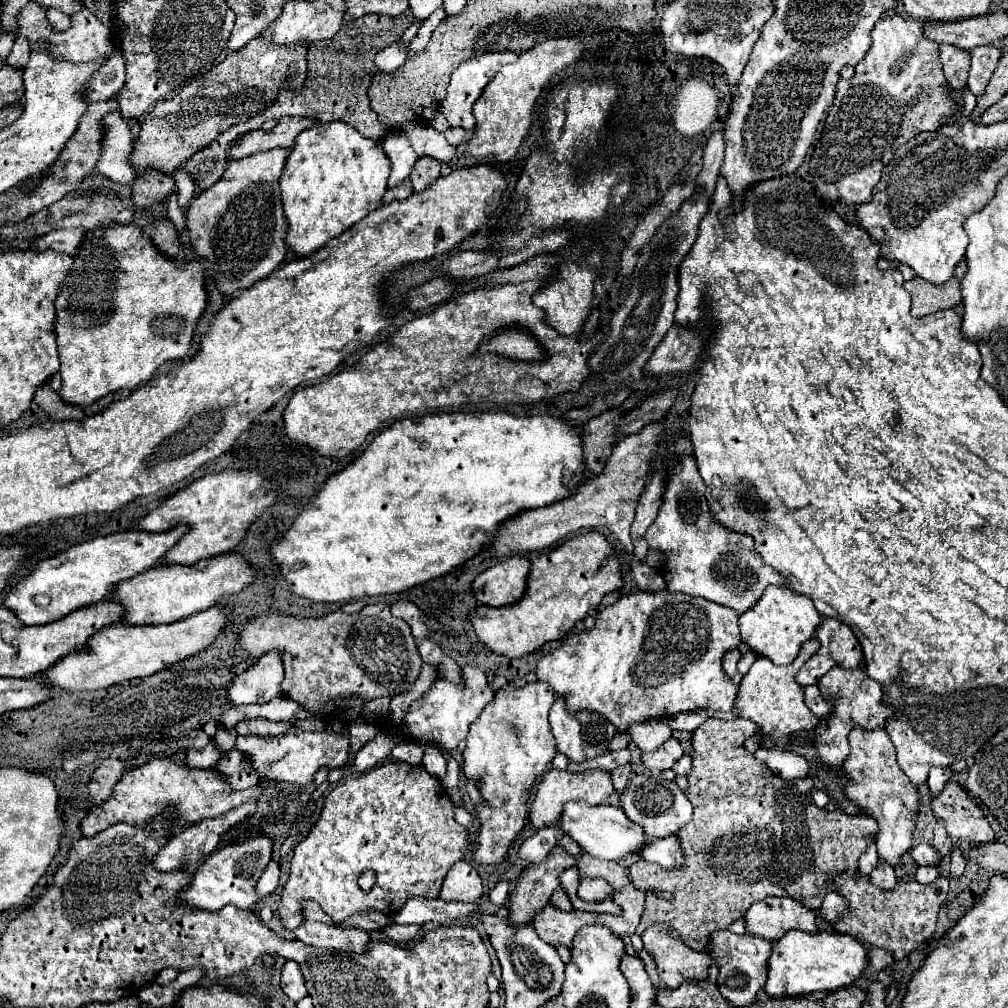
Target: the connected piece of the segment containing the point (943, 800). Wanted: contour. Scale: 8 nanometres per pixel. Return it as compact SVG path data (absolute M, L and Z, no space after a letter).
M950 781L940 795L932 799L932 813L946 823L946 831L954 839L990 843L994 831L986 821L974 797L956 781Z

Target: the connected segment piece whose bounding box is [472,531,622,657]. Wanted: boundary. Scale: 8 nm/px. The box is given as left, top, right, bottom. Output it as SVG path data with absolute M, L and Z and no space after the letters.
M598 531L576 535L560 547L532 559L528 589L520 603L506 607L478 605L472 611L472 627L478 639L494 653L522 657L548 641L562 639L588 611L596 609L604 595L622 587L622 563L612 543Z

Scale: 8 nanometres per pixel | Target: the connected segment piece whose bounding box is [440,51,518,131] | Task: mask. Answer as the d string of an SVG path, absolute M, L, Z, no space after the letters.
M506 51L506 53L488 53L488 55L480 55L480 59L464 61L459 65L450 77L448 95L442 101L442 105L440 105L440 113L448 119L448 123L452 127L462 127L466 131L472 131L476 127L476 119L472 115L474 101L480 97L480 93L488 85L488 81L500 71L500 67L512 63L516 57L518 55L516 53L510 53L510 51Z

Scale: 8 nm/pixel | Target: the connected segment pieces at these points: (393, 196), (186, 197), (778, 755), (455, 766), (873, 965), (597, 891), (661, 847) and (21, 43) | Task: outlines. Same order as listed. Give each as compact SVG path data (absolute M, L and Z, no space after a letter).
M406 179L406 181L402 181L400 185L396 185L396 187L388 189L388 191L386 191L386 195L382 197L382 201L384 201L384 203L402 201L402 199L406 199L406 197L410 197L410 195L412 195L412 185L410 185L410 179Z
M174 173L174 181L176 181L176 189L178 189L178 207L184 209L188 207L190 199L194 197L194 183L190 181L190 177L186 177L184 173Z
M758 749L756 759L764 761L782 779L798 779L808 775L808 761L794 749Z
M454 758L447 760L447 771L444 779L441 780L442 785L446 789L457 787L461 776L461 767Z
M868 947L868 953L870 953L870 965L866 967L866 973L864 973L864 975L878 973L878 971L882 971L886 965L890 965L890 961L894 961L894 959L890 957L890 953L886 953L884 949L878 949L878 947Z
M580 877L580 885L576 889L576 895L582 901L608 901L612 899L612 893L614 893L614 887L600 877L598 879Z
M674 835L646 843L638 851L638 855L640 855L640 859L644 859L648 863L660 863L662 867L674 867L674 865L680 865L684 861L680 841Z
M16 39L14 41L14 47L12 47L12 53L8 55L8 65L14 67L14 69L24 69L28 65L28 59L30 59L30 45L26 39Z

